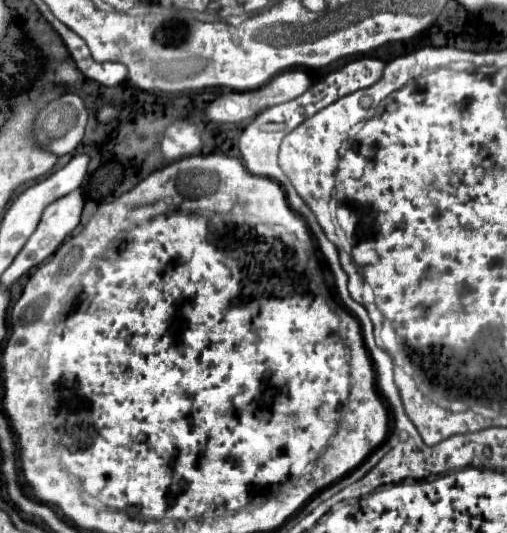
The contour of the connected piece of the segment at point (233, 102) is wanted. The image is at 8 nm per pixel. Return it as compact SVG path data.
M284 71L276 75L276 79L270 79L264 87L258 87L256 91L228 91L218 95L208 107L206 107L206 121L210 123L240 123L244 119L256 117L260 111L292 101L298 95L302 95L310 87L310 79L304 71Z

